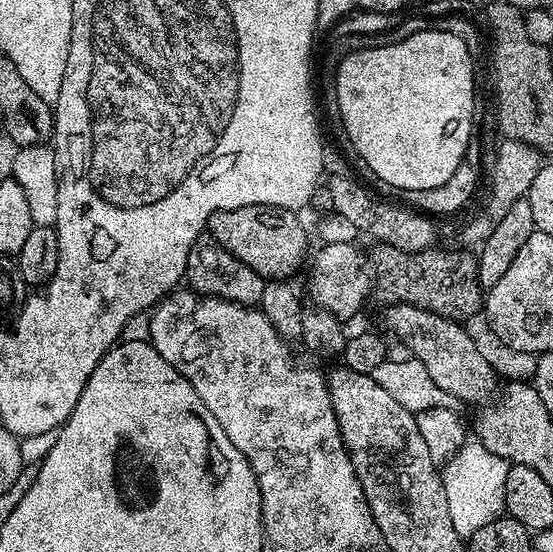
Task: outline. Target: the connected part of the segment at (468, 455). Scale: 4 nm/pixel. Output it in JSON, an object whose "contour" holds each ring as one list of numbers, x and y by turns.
{"contour":[[476,440,466,441,465,445,457,449,457,453,444,463,443,481,447,492,447,509,451,511,451,524,455,524,455,532,470,536,505,514,505,485,509,467,510,463,504,458,495,456,495,452,487,452,487,448,483,448]]}

